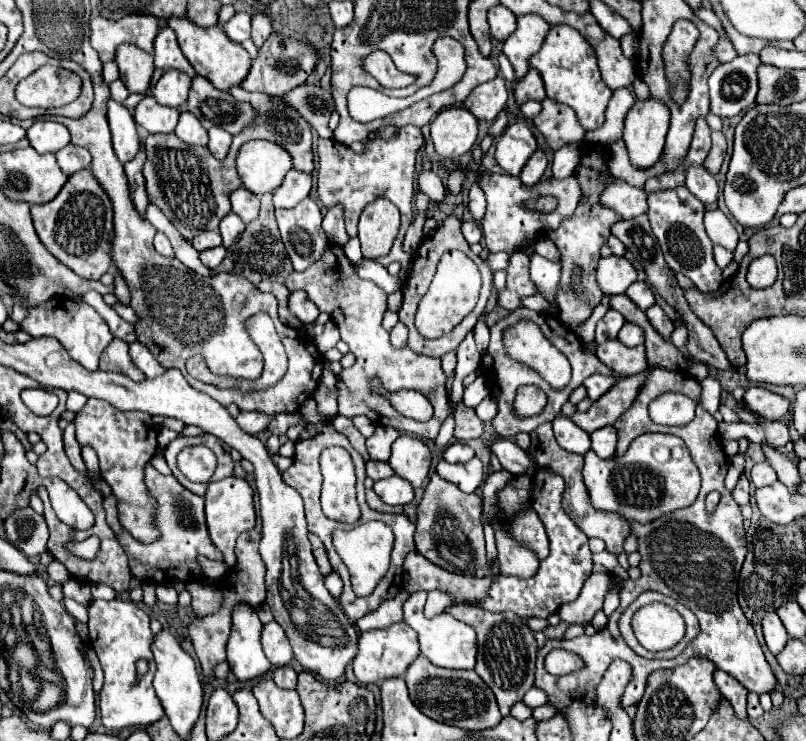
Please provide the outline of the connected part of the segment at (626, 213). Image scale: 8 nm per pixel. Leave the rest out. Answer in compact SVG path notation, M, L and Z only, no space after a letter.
M620 178L614 180L614 184L610 184L604 190L600 200L608 208L616 210L624 220L636 218L636 216L640 216L640 214L644 214L648 210L648 206L646 206L646 192L626 184Z

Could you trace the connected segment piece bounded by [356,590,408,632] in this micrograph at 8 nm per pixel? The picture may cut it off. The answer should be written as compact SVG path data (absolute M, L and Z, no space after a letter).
M402 590L396 598L390 598L386 602L382 602L374 612L362 616L356 626L366 632L366 630L374 630L374 628L386 628L390 624L402 622L402 602L408 598L408 592Z

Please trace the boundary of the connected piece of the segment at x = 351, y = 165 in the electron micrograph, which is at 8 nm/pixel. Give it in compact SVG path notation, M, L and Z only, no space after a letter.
M404 126L398 128L394 138L390 140L370 140L366 152L356 154L352 148L338 144L336 140L320 140L318 142L318 196L320 200L330 208L336 202L342 202L346 206L344 218L346 218L346 230L350 236L354 236L354 226L358 224L358 216L362 214L362 208L376 200L378 196L388 198L402 216L400 232L396 236L396 248L388 256L376 259L377 262L387 267L390 262L398 260L404 268L410 268L412 256L402 250L404 234L414 220L414 162L418 156L418 150L422 148L424 138L418 126Z

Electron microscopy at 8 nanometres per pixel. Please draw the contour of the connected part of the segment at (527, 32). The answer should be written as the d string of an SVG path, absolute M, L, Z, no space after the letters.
M538 14L518 16L518 28L504 42L504 48L502 48L502 52L514 66L516 82L522 80L526 76L526 72L530 70L528 60L530 60L530 56L534 56L534 52L538 52L538 48L542 46L550 28L552 26L546 20L542 20L542 16L538 16Z

